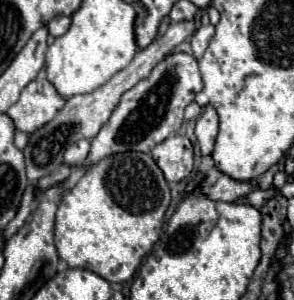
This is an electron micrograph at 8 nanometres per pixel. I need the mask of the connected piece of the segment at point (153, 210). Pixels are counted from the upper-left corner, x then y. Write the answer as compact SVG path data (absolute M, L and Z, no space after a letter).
M148 153L110 155L92 165L76 187L62 197L54 229L58 255L68 267L94 271L110 283L124 283L158 241L168 205L168 183Z

